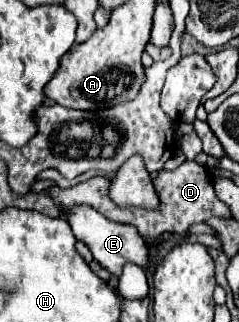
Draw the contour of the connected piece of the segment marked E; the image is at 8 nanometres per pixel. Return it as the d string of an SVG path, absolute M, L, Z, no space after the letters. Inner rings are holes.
M81 205L75 207L75 211L71 211L67 217L63 217L69 221L69 225L73 227L73 233L77 239L85 241L95 257L95 261L99 261L113 277L119 277L123 267L127 263L135 263L141 269L149 269L149 245L147 241L139 235L135 225L125 225L125 223L115 223L109 221L105 217L101 217L101 213L93 211L93 207L89 205Z

